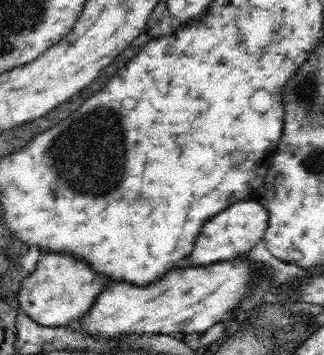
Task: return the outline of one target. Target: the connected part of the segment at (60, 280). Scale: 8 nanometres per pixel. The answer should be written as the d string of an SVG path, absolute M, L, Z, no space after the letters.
M43 251L37 269L23 279L18 300L20 309L39 325L63 326L87 315L101 289L103 279L101 275L97 275L97 271L93 271L93 267L89 267L89 263L73 259L71 255Z

